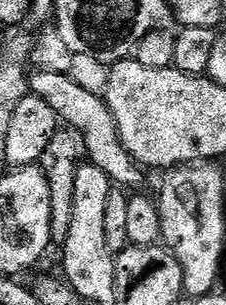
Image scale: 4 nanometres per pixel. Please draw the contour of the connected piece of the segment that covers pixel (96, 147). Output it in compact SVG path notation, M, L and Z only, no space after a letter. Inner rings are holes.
M50 69L34 70L28 76L28 81L30 92L43 101L47 101L51 109L55 109L55 117L58 121L81 134L88 162L102 169L103 173L107 173L112 184L124 190L135 193L146 190L146 172L127 153L118 136L118 129L114 118L111 117L110 109L100 94L83 89L83 85L72 74L55 72Z

